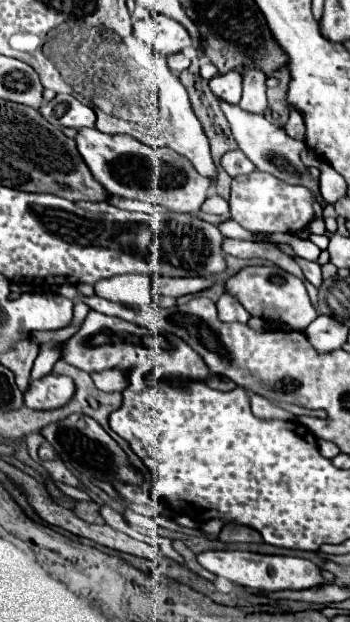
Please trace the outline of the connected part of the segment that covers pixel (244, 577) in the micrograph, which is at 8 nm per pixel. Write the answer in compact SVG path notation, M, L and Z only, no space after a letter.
M220 549L220 551L202 551L198 557L198 563L212 571L214 575L226 577L232 583L256 589L256 591L282 591L282 589L306 589L314 585L322 585L324 579L320 575L320 569L302 557L288 557L288 555L262 555L252 551L240 551L240 549Z

